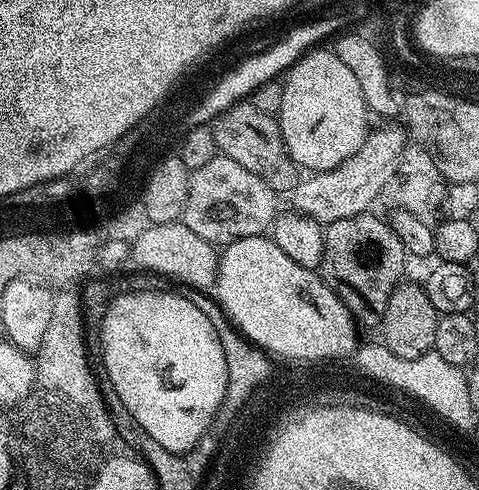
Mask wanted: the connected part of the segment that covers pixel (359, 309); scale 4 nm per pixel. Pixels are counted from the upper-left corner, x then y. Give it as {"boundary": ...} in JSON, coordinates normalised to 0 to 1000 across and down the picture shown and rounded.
{"boundary":[[[777,439],[714,445],[678,463],[676,524],[664,549],[666,561],[693,586],[697,600],[714,608],[754,663],[791,663],[800,655],[814,600],[846,569],[843,498],[808,447],[791,449]]]}

